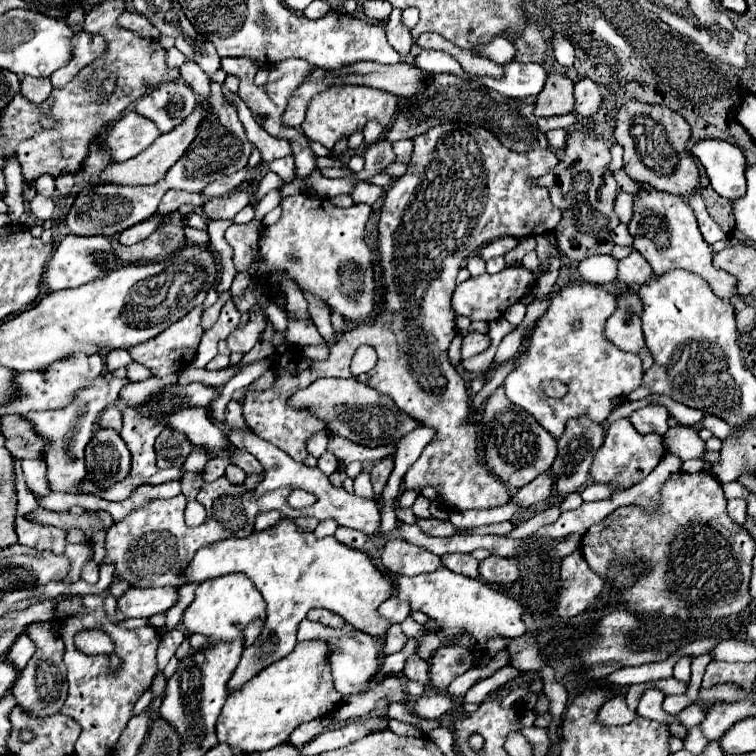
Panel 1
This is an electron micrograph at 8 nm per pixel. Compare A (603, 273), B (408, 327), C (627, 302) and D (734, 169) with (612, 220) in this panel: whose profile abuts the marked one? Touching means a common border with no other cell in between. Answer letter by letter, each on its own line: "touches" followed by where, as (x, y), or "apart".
A: touches (593, 255)
B: touches (553, 205)
C: apart
D: apart

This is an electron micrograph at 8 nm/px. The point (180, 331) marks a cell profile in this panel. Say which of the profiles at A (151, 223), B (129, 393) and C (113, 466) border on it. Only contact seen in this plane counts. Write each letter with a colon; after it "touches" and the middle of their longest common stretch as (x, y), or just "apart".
A: apart
B: touches (166, 374)
C: apart

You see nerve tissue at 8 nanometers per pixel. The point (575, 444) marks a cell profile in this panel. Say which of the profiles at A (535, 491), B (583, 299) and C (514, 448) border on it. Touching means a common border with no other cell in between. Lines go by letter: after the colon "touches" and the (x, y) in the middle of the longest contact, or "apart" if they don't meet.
A: touches (552, 481)
B: touches (566, 424)
C: touches (556, 455)

